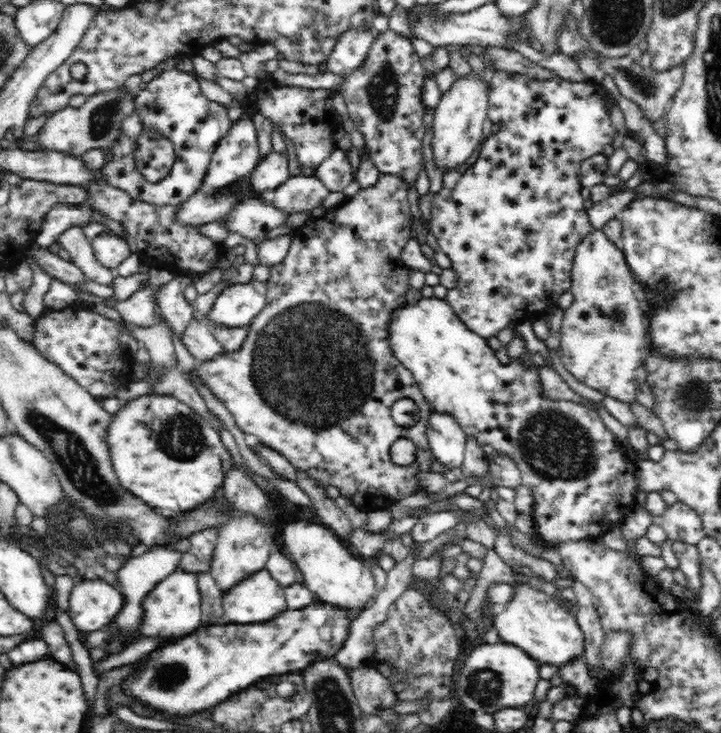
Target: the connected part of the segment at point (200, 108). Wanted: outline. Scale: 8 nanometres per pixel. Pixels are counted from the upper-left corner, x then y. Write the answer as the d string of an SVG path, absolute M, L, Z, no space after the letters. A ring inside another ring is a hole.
M178 69L162 71L143 90L136 90L134 110L122 121L117 143L110 148L101 149L103 153L112 155L109 161L101 166L107 184L128 194L138 196L152 206L162 207L168 204L180 204L198 191L206 176L211 158L218 143L228 134L231 124L226 107L218 102L210 101L200 91L198 81L187 72ZM143 130L160 131L174 143L176 160L172 164L170 174L160 182L148 182L138 169L133 159L136 139Z

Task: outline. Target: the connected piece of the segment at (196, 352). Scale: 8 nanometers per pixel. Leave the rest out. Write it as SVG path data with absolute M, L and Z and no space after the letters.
M192 319L185 326L182 335L182 343L190 352L190 355L199 362L206 362L226 355L220 342L216 339L207 320Z

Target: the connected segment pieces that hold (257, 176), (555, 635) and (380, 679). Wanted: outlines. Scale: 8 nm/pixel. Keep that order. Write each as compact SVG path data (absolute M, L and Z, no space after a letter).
M275 151L270 152L266 158L261 158L258 166L250 174L253 196L278 188L288 178L290 175L287 155L281 155Z
M508 582L514 588L513 599L492 623L504 643L525 650L540 664L564 666L584 654L584 633L578 626L576 615L562 609L558 601L536 589L532 582Z
M371 664L360 668L346 668L350 685L364 716L377 710L390 709L397 701L397 689L388 677L380 674Z

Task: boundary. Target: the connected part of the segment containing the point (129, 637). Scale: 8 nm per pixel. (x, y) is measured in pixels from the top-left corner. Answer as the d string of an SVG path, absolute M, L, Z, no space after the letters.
M176 569L172 574L156 583L156 586L148 592L144 602L140 602L141 620L136 630L120 632L120 640L124 644L132 644L140 637L156 637L158 639L176 639L184 637L201 626L202 609L200 604L200 589L198 589L198 577L196 573Z

